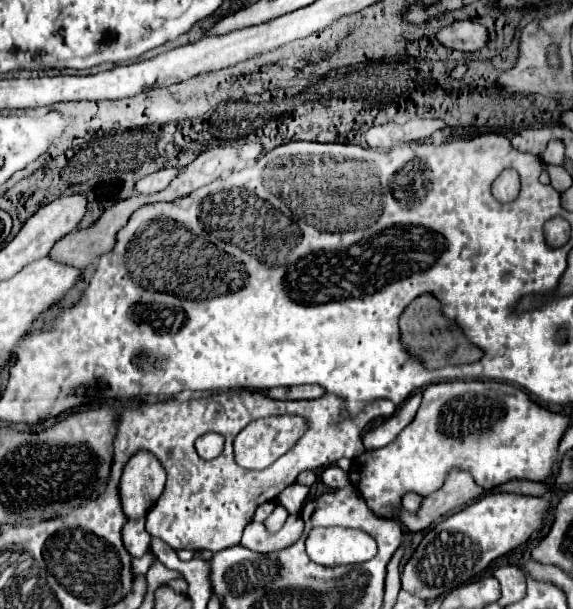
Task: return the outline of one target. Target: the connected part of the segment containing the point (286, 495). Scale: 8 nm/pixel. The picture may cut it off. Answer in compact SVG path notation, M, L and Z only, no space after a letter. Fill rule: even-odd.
M292 483L290 487L286 487L276 497L276 503L282 505L282 507L286 507L288 513L300 513L306 497L308 497L308 487L306 485L300 485L300 483Z

